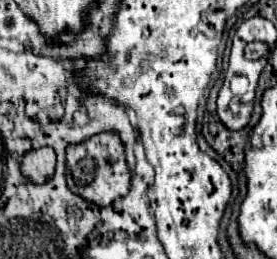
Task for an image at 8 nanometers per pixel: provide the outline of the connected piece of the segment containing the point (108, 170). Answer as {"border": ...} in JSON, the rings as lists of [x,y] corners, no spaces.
{"border":[[[103,132],[67,148],[67,186],[83,200],[97,206],[109,206],[129,192],[129,182],[131,174],[125,162],[123,144],[115,132]]]}

